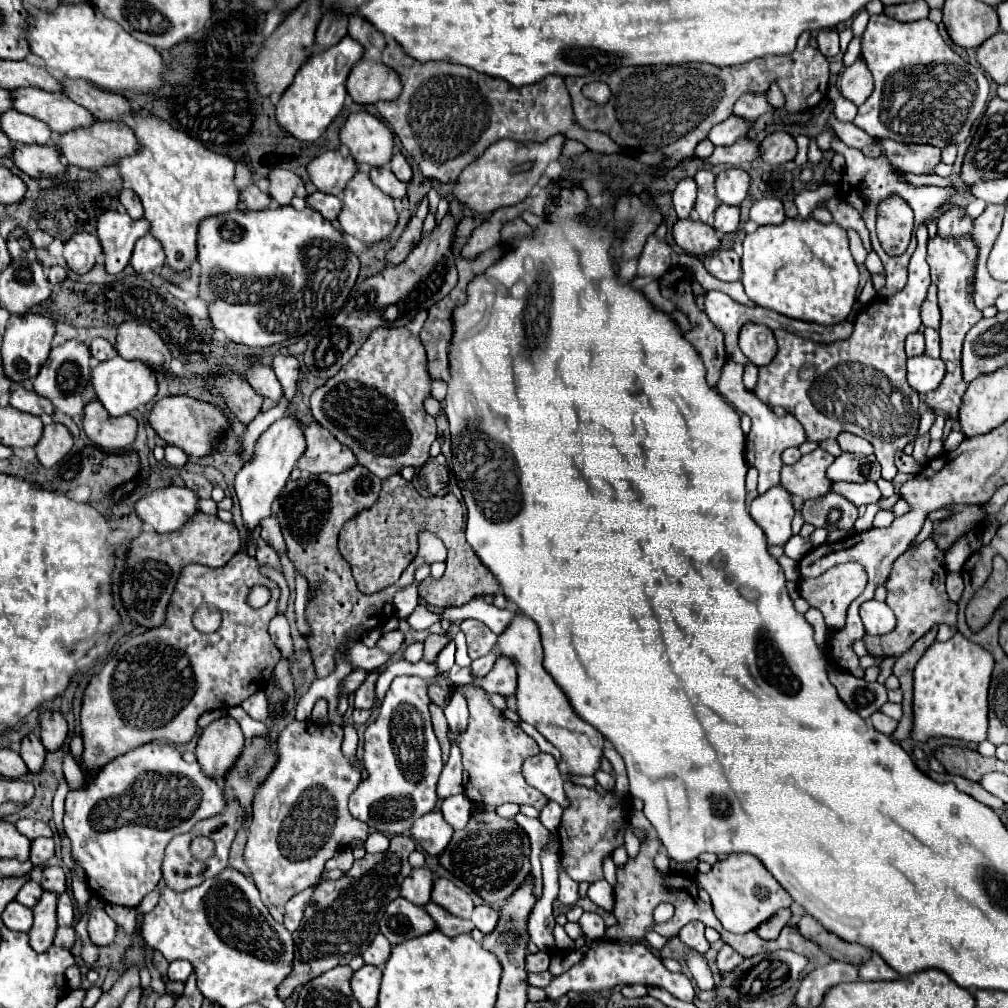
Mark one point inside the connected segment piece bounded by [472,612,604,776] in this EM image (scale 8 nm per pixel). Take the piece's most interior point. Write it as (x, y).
(541, 702)

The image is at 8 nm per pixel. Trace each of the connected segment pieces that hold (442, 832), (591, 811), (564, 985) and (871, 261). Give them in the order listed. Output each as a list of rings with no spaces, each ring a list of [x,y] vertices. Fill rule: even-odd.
[[[432,810],[430,814],[424,814],[420,820],[416,820],[410,832],[430,856],[440,856],[454,834],[452,826],[438,810]]]
[[[564,782],[564,790],[570,798],[570,808],[564,810],[562,822],[560,822],[560,858],[564,864],[564,870],[572,876],[576,882],[596,882],[602,880],[602,860],[612,856],[612,852],[624,844],[624,832],[630,826],[626,802],[628,796],[614,796],[606,794],[600,796],[596,790],[574,786],[570,782]]]
[[[594,942],[588,954],[584,956],[582,962],[572,966],[568,972],[556,976],[548,986],[546,986],[546,996],[556,1000],[570,990],[576,992],[588,992],[588,990],[612,990],[618,984],[644,984],[644,986],[660,986],[666,988],[670,994],[684,1002],[693,1002],[696,992],[691,980],[686,974],[672,974],[664,968],[662,960],[654,956],[644,944],[620,944],[620,942]]]
[[[875,251],[868,253],[865,266],[870,273],[882,274],[885,276],[884,266]]]

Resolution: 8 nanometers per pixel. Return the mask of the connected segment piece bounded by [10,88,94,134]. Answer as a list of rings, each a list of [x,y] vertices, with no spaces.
[[[16,88],[10,94],[12,108],[46,122],[48,128],[56,134],[92,124],[94,120],[94,116],[84,106],[68,100],[62,92],[46,92],[40,88]]]

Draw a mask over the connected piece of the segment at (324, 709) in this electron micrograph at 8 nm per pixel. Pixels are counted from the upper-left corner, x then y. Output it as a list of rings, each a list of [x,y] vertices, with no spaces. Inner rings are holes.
[[[318,700],[318,702],[314,704],[312,720],[318,722],[318,724],[326,724],[326,722],[328,722],[328,704],[326,704],[326,700]]]

